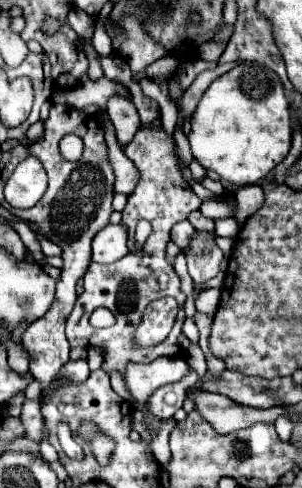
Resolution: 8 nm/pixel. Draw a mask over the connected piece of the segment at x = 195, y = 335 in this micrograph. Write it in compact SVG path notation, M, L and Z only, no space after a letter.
M187 317L183 324L183 333L189 337L189 341L195 345L199 341L199 329L195 324L194 317Z

